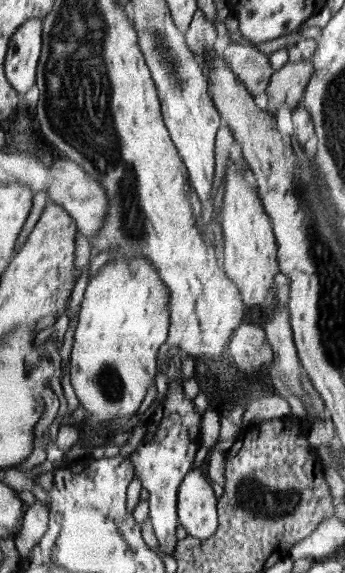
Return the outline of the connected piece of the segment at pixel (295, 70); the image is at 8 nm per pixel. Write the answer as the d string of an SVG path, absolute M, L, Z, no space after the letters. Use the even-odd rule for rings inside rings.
M300 39L289 44L286 64L270 77L266 110L275 115L281 104L293 109L302 102L306 85L314 72L310 60L318 46L317 39Z

